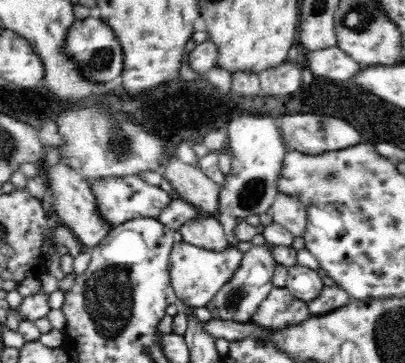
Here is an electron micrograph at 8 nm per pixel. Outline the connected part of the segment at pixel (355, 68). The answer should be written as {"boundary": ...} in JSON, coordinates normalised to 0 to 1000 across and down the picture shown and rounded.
{"boundary":[[[832,127],[758,143],[758,182],[775,209],[817,220],[872,220],[896,187]]]}

